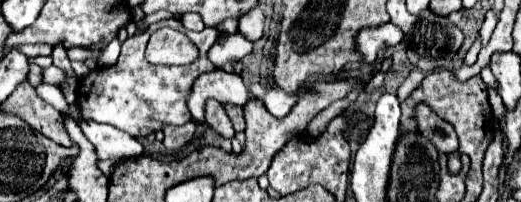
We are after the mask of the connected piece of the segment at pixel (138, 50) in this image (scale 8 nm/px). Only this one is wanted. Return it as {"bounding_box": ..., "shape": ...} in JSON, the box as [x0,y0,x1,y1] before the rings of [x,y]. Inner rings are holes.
{"bounding_box":[78,17,222,137],"shape":[[[174,17],[170,19],[162,19],[154,25],[150,25],[146,31],[136,33],[132,37],[128,37],[122,43],[122,53],[116,65],[112,67],[96,67],[94,71],[90,71],[80,79],[78,85],[78,107],[84,119],[92,119],[96,123],[108,123],[114,125],[126,133],[130,133],[132,137],[142,137],[148,135],[152,131],[158,131],[162,125],[172,123],[172,125],[184,125],[190,121],[190,111],[186,111],[186,91],[190,89],[190,83],[194,83],[194,79],[200,73],[208,73],[214,71],[214,63],[208,59],[208,49],[218,41],[222,33],[218,29],[206,27],[202,33],[194,33],[194,31],[186,31],[182,27],[182,23]],[[160,27],[172,27],[176,31],[182,31],[184,35],[190,37],[190,41],[198,47],[200,55],[194,63],[190,65],[182,65],[182,67],[166,67],[166,65],[150,65],[144,59],[144,47],[148,43],[148,37],[160,29]]]}

